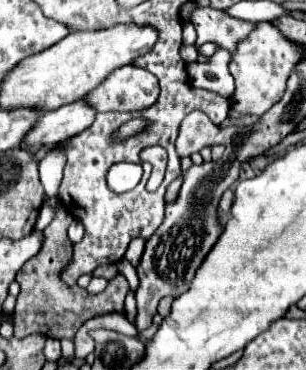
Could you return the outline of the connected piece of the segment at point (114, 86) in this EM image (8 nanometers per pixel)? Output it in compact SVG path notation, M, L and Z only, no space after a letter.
M125 65L83 96L95 112L139 112L157 102L157 78L135 66Z

